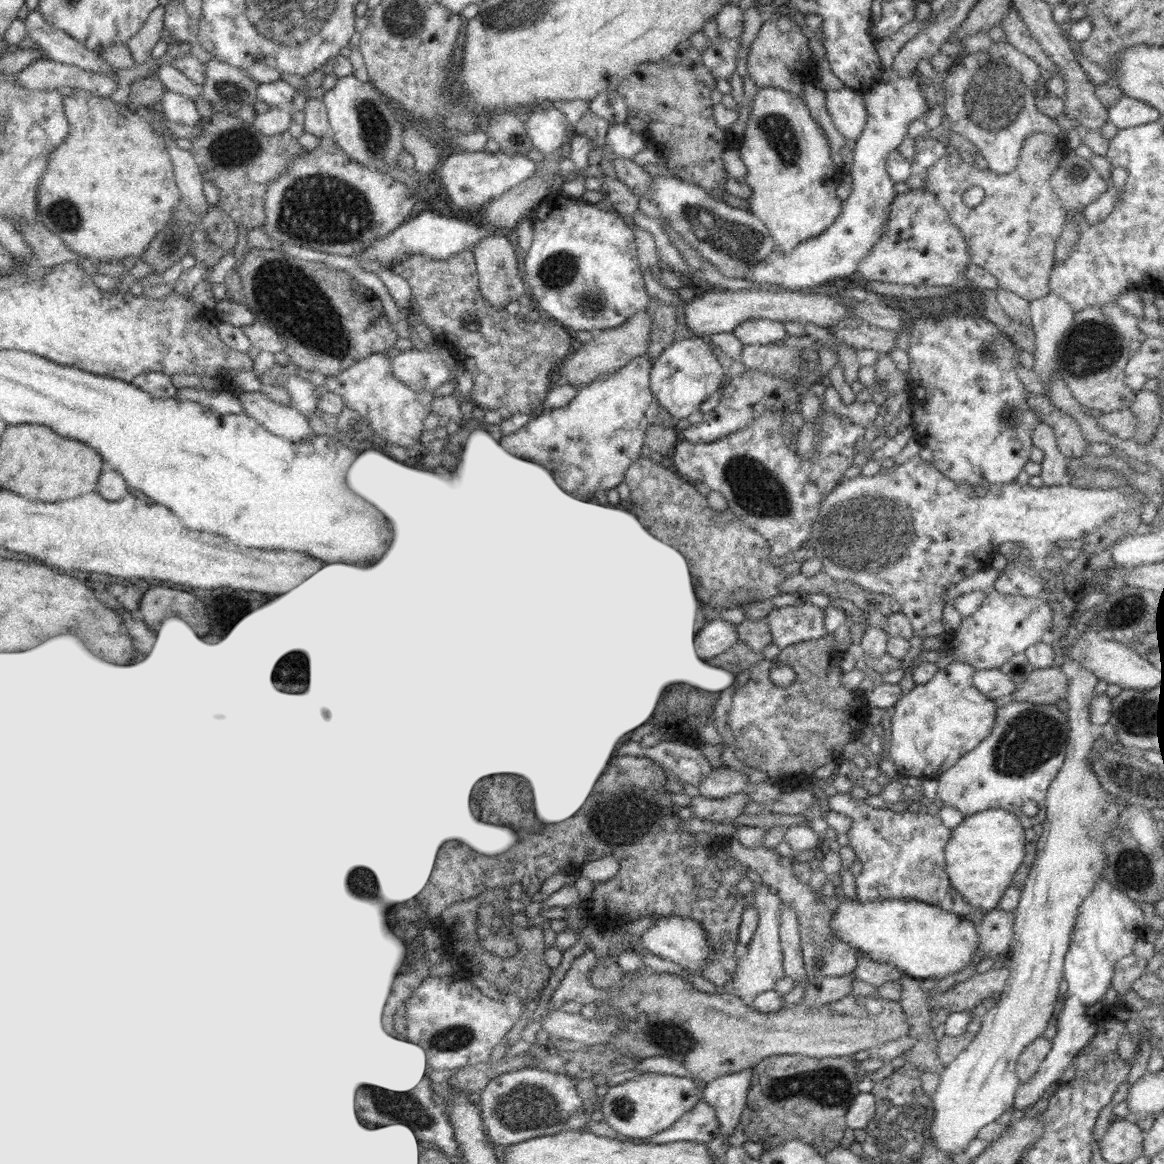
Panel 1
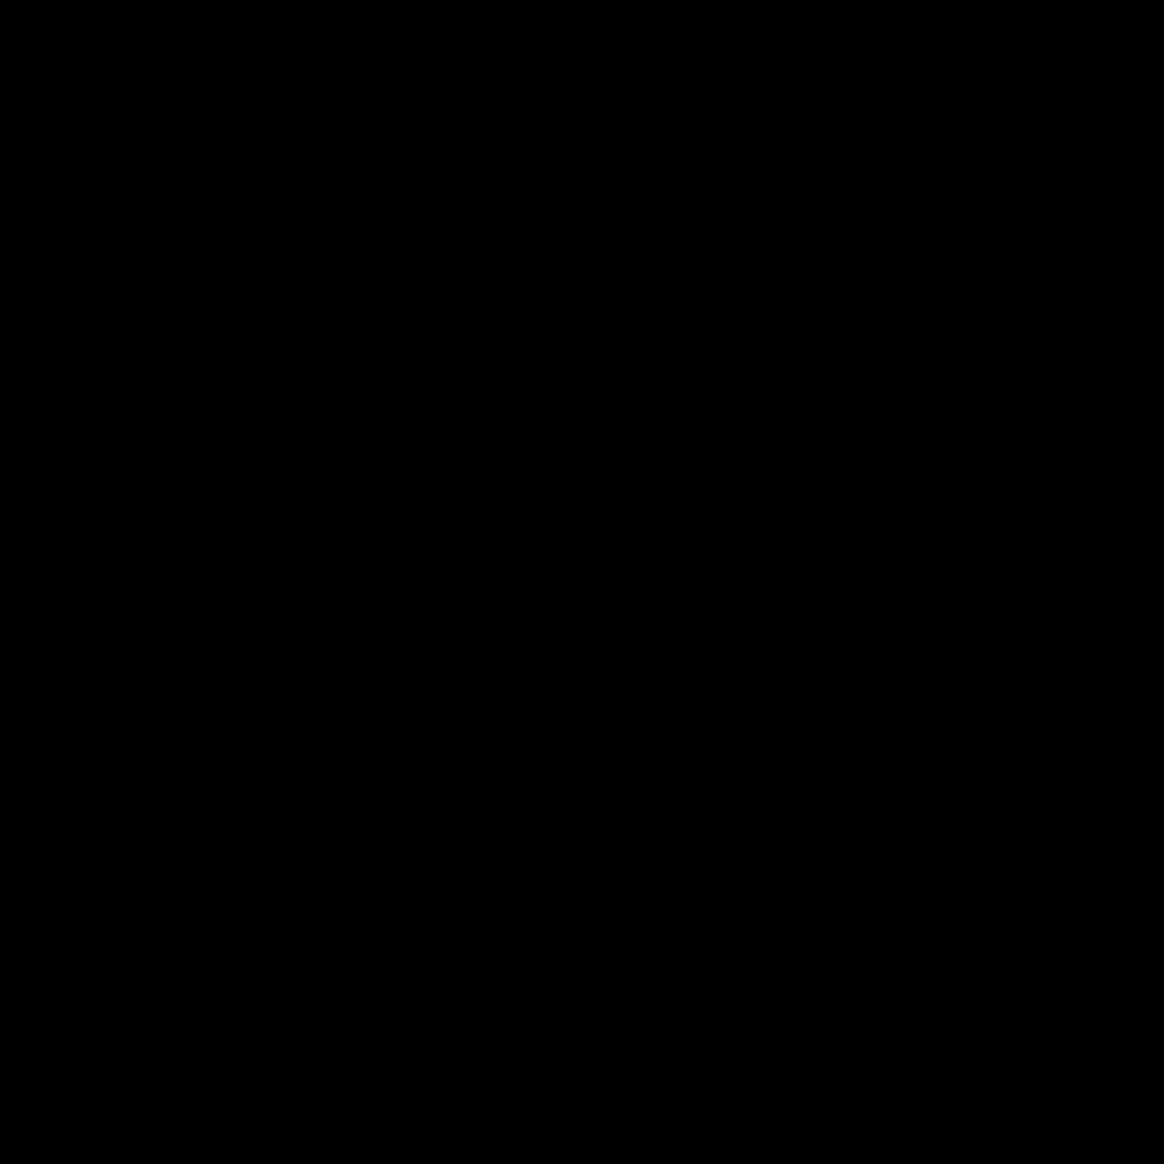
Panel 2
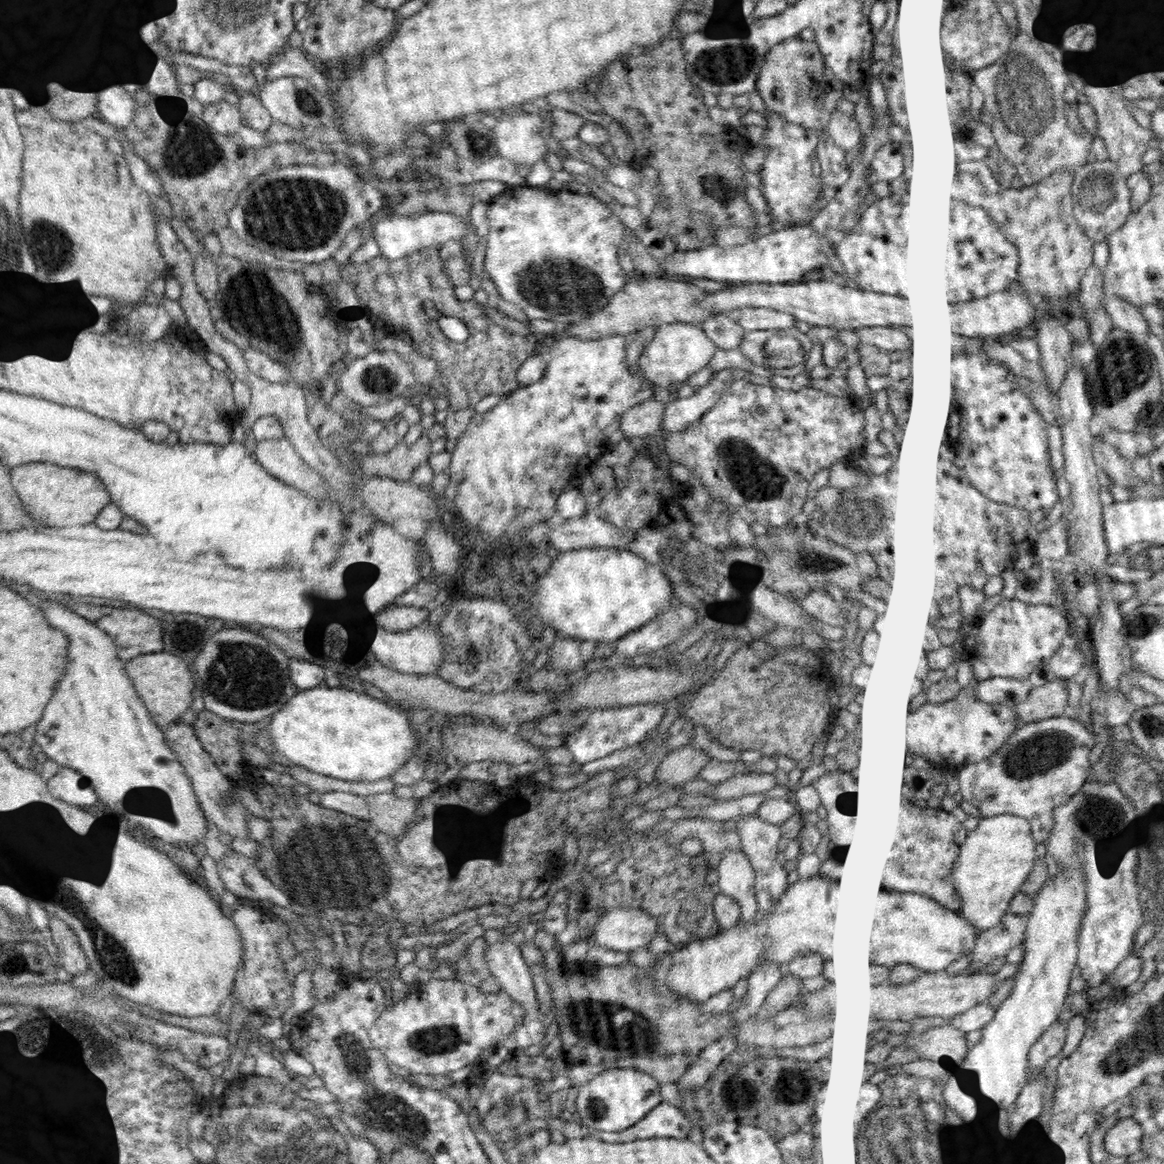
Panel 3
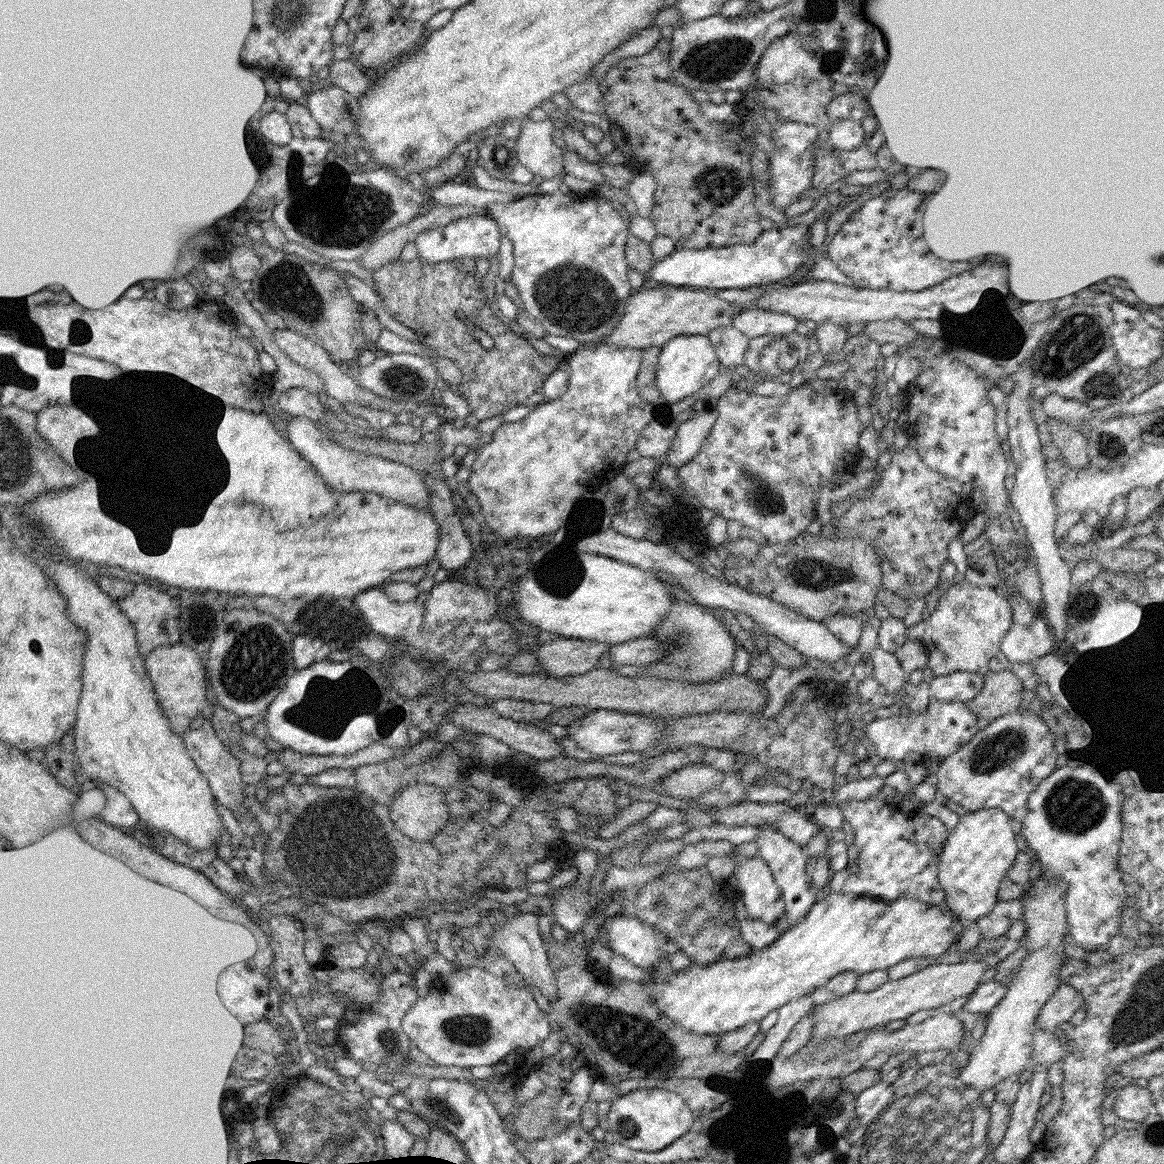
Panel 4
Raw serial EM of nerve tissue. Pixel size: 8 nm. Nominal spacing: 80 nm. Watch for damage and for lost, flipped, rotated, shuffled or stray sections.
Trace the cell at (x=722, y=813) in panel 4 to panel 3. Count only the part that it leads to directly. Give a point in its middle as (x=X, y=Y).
(x=741, y=785)

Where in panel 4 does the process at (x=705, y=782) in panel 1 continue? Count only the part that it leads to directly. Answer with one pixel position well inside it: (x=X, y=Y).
(x=687, y=783)

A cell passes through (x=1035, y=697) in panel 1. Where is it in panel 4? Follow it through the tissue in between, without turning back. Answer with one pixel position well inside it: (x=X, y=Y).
(x=1001, y=693)

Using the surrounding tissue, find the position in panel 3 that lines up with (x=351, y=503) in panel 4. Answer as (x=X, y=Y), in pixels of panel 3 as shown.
(x=335, y=527)

